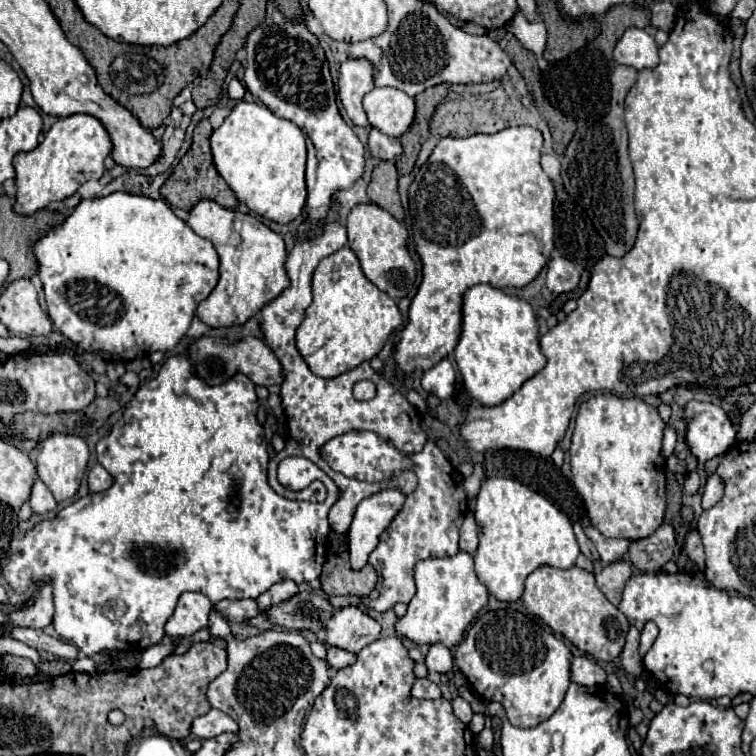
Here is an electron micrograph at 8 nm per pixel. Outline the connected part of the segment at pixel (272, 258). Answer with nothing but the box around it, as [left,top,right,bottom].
[186,199,288,327]

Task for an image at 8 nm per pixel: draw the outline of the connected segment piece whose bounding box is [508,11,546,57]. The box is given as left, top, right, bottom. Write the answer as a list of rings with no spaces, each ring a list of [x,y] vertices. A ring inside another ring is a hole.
[[[516,11],[512,21],[508,23],[508,31],[514,33],[514,37],[530,51],[534,51],[538,57],[542,57],[544,45],[546,45],[546,27],[542,21],[528,21],[522,11]]]

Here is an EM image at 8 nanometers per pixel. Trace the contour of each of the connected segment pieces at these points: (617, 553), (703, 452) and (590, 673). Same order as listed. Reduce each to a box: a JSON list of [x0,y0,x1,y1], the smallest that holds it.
[[584,526,630,563],[684,401,736,461],[572,655,606,687]]

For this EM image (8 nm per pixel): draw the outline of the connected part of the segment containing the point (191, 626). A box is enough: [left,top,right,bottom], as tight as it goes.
[164,591,212,639]

